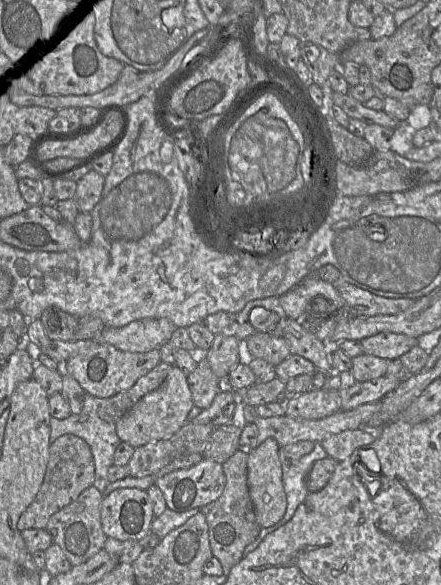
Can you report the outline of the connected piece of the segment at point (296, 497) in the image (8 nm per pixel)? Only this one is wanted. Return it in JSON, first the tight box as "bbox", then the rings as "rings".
{"bbox":[243,443,328,557],"rings":[[[315,443],[313,450],[309,454],[303,456],[296,464],[283,469],[282,481],[287,497],[287,510],[285,515],[277,524],[271,527],[261,528],[257,539],[245,548],[243,557],[254,551],[268,534],[274,532],[291,520],[298,506],[304,502],[310,493],[306,487],[306,479],[313,464],[317,460],[326,457],[328,457],[328,455],[322,445]]]}

